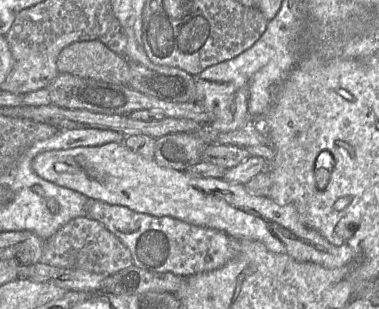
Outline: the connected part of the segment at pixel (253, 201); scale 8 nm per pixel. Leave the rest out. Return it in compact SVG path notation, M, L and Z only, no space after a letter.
M111 142L101 146L42 152L32 160L32 168L41 178L81 193L90 200L127 207L132 211L151 216L169 216L188 224L224 232L235 239L259 241L268 250L274 253L287 254L300 262L311 262L333 269L348 264L354 256L354 251L350 245L333 245L320 233L308 228L292 204L280 206L267 196L251 195L243 184L227 182L222 178L191 176L184 171L159 166L154 159L146 159L136 154L124 143Z

